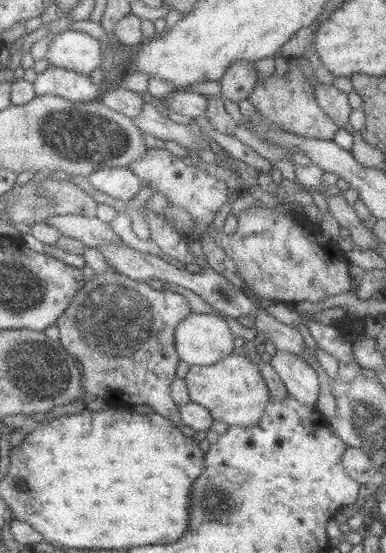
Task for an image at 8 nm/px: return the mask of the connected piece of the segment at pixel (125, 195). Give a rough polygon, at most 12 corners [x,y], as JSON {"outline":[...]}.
{"outline":[[129,167],[88,175],[95,191],[130,202],[144,187]]}

